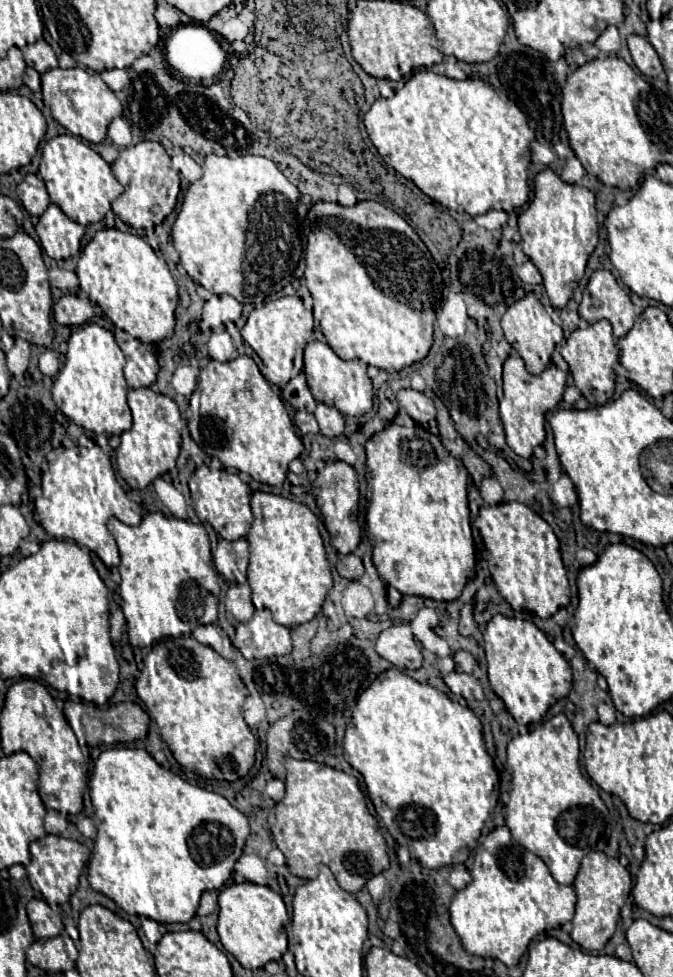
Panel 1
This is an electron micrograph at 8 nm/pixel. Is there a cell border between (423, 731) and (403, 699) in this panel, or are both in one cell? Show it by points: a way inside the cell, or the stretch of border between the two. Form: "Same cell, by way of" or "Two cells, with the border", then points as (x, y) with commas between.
Same cell, by way of (422, 710)

